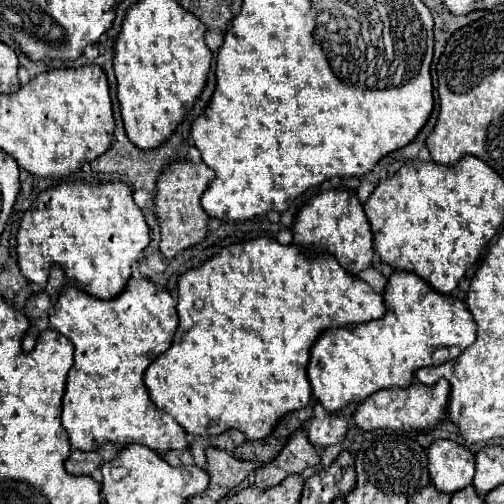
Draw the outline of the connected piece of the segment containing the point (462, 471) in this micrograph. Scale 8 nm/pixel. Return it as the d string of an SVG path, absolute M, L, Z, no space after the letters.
M435 440L427 456L429 476L437 490L453 494L471 484L475 472L475 456L469 448L453 440Z

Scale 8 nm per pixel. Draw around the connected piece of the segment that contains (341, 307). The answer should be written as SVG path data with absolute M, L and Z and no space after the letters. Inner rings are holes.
M267 236L251 238L245 242L237 242L237 244L221 248L215 256L205 260L201 266L191 268L189 272L179 276L177 288L179 288L179 300L177 300L179 328L177 328L177 334L175 334L169 350L159 354L157 360L153 360L151 366L147 368L145 386L149 390L151 400L155 402L155 406L159 410L173 416L185 428L187 434L199 434L199 436L215 436L229 428L237 428L249 440L265 438L273 430L273 424L285 412L291 412L291 410L297 410L297 408L303 408L309 404L311 386L307 380L307 362L309 362L309 350L311 350L315 338L319 336L319 332L323 332L325 328L331 328L331 326L347 326L347 324L361 324L361 322L377 320L385 314L383 296L379 292L375 292L367 282L361 282L357 276L345 272L345 268L341 268L339 262L329 252L305 250L305 246L299 246L299 244L279 244L275 238L267 238Z

